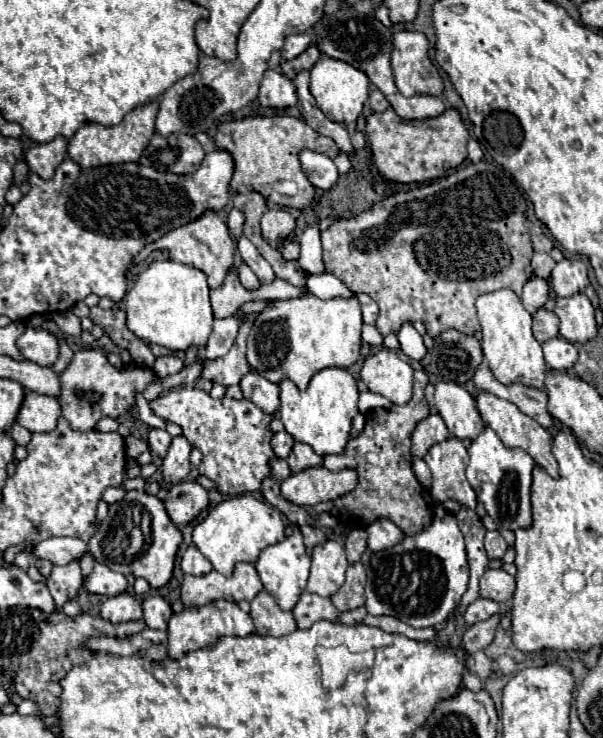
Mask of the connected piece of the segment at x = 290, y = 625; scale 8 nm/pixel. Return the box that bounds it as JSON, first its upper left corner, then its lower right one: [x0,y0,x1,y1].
[250,591,296,637]

